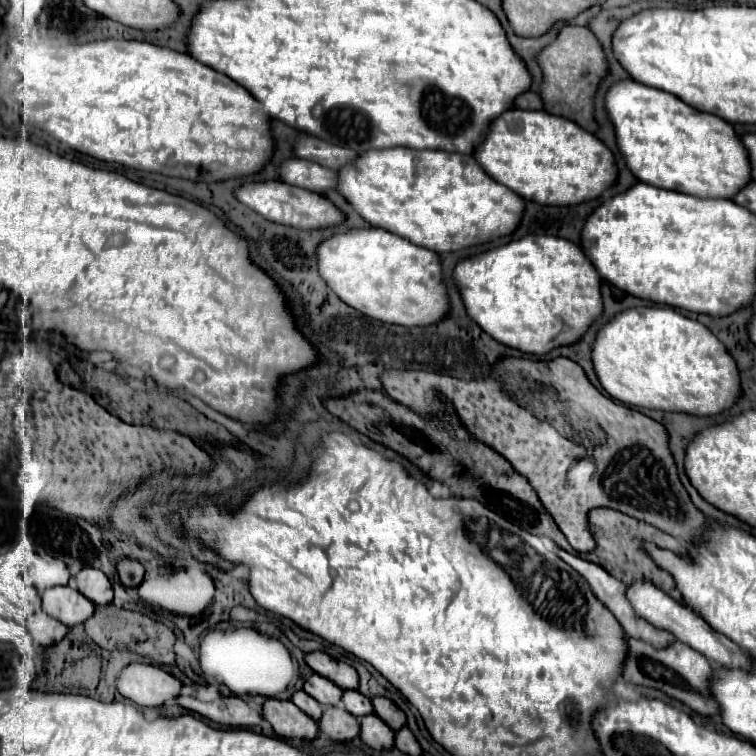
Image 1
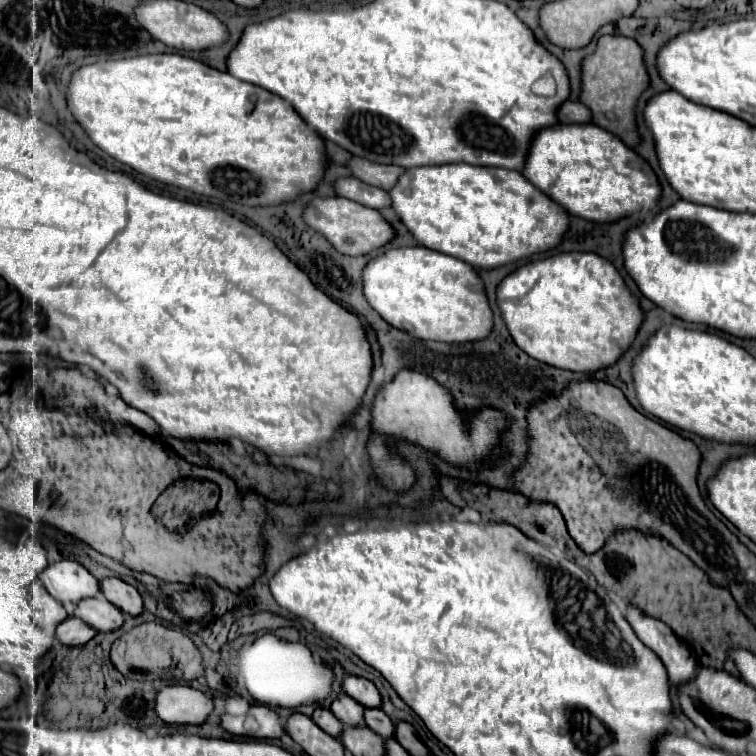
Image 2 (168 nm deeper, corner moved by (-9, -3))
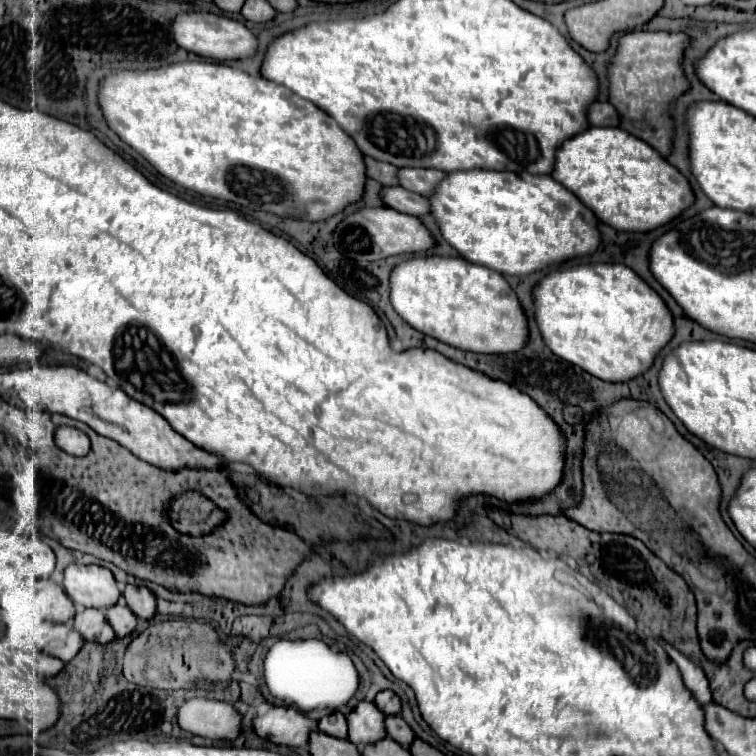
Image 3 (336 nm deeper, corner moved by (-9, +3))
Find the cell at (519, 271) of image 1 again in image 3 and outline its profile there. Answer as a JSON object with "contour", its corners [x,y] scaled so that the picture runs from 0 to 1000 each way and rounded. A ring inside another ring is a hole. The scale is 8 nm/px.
{"contour":[[[775,349],[725,362],[706,381],[709,423],[722,458],[741,474],[767,484],[788,500],[804,505],[831,505],[854,495],[868,468],[892,444],[892,421],[881,399],[833,354],[825,349]]]}

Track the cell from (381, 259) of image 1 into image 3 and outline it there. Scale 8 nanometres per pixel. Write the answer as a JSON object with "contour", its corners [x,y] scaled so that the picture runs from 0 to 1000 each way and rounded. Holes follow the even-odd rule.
{"contour":[[[548,339],[529,347],[516,365],[516,397],[542,431],[601,460],[675,468],[690,463],[701,444],[690,402],[667,365],[611,341]]]}

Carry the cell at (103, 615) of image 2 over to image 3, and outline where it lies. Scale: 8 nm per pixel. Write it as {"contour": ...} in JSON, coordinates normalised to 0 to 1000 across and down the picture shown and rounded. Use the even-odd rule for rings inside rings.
{"contour":[[[164,796],[143,804],[140,817],[143,817],[143,823],[146,823],[148,831],[151,831],[151,836],[153,836],[159,844],[175,839],[177,831],[180,831],[180,823],[183,823],[180,815],[169,807],[169,802],[167,802]]]}

